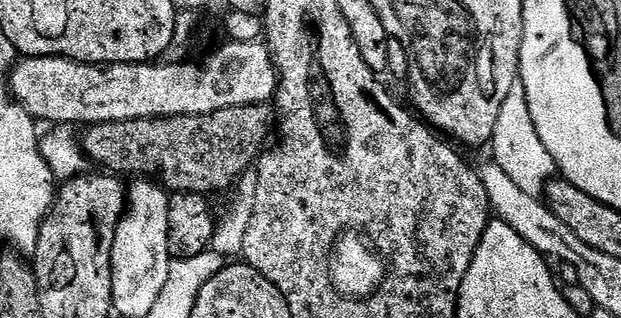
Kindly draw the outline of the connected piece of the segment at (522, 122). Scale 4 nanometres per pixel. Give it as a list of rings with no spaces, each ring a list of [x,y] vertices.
[[[505,91],[499,101],[496,129],[492,132],[490,149],[492,148],[493,154],[496,155],[495,163],[517,186],[527,190],[536,190],[534,188],[540,190],[553,175],[554,165],[552,159],[548,157],[546,146],[542,146],[542,142],[538,138],[523,91],[515,91]]]

